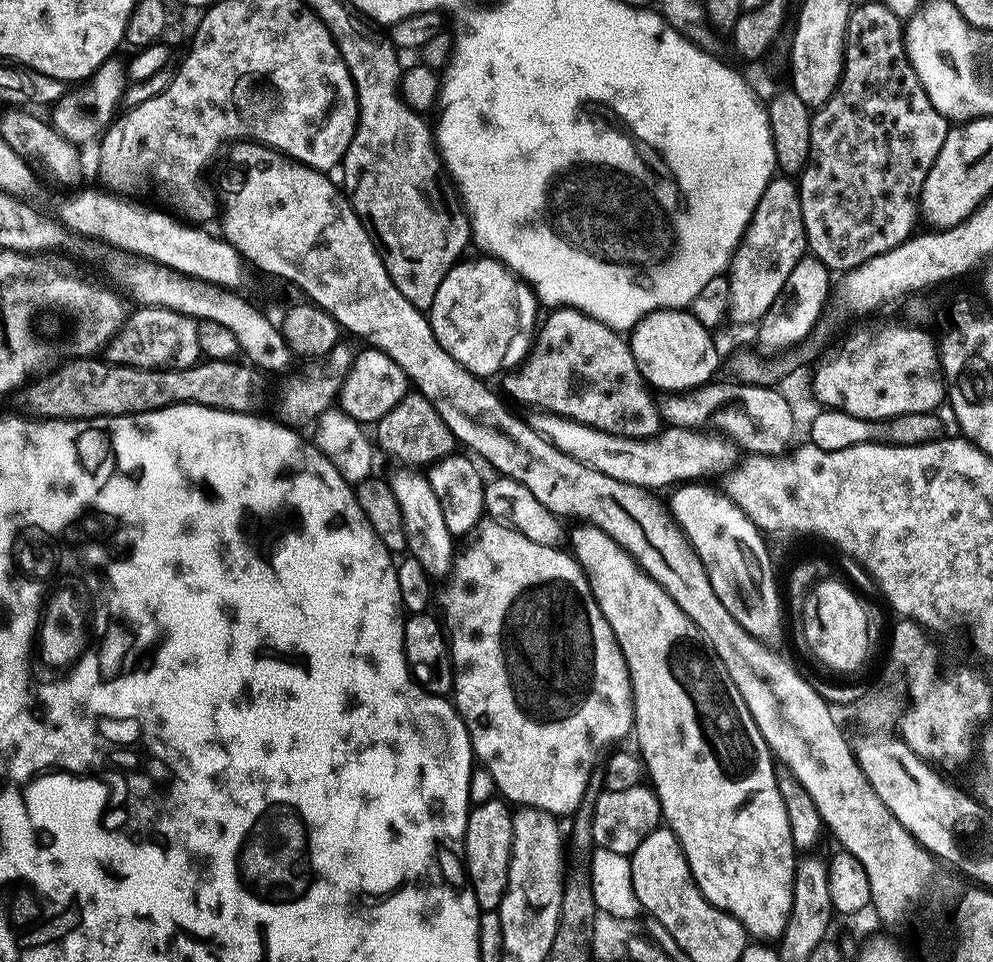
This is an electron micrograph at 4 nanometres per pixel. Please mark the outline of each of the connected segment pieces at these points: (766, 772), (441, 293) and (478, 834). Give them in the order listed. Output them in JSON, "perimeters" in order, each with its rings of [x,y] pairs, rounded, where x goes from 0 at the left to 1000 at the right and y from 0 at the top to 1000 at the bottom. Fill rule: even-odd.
{"perimeters":[[[[595,547],[585,548],[584,562],[577,570],[574,570],[575,577],[580,579],[588,591],[592,607],[596,610],[596,615],[600,619],[600,624],[604,627],[604,633],[614,647],[620,659],[620,665],[624,668],[624,675],[628,680],[628,685],[632,688],[632,696],[636,701],[636,727],[638,729],[638,762],[645,772],[644,785],[651,799],[652,810],[659,820],[662,830],[665,831],[665,843],[667,852],[677,866],[683,871],[685,883],[689,886],[689,891],[693,893],[693,899],[697,905],[697,912],[701,915],[701,920],[707,925],[720,944],[726,944],[728,948],[734,950],[744,958],[754,974],[764,975],[769,979],[777,979],[789,974],[794,955],[798,949],[798,922],[802,912],[804,901],[804,883],[798,874],[798,859],[793,846],[790,823],[785,815],[781,812],[782,791],[777,785],[777,779],[767,767],[747,721],[743,719],[743,713],[739,711],[739,705],[727,692],[723,680],[714,670],[712,665],[703,655],[703,651],[692,640],[683,629],[671,617],[671,613],[665,607],[660,607],[652,597],[645,591],[645,587],[632,577],[629,570],[623,570],[605,549]]],[[[484,267],[456,275],[438,307],[431,330],[442,359],[471,387],[492,393],[507,380],[520,349],[522,333],[516,312],[520,291],[498,267]]],[[[504,830],[480,836],[471,846],[465,874],[465,893],[471,920],[477,925],[477,933],[484,948],[501,947],[510,929],[516,891],[516,846],[517,841]]]]}

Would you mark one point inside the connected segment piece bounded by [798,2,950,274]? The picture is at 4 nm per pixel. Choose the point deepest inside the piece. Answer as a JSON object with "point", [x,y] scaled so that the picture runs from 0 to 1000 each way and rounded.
{"point":[866,202]}

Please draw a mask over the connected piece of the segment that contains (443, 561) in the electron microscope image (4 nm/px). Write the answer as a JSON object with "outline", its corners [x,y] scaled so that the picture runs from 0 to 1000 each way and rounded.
{"outline":[[[403,484],[393,495],[397,509],[397,518],[401,518],[401,526],[405,526],[405,543],[407,554],[411,560],[410,573],[420,581],[431,595],[432,600],[450,600],[455,593],[457,581],[457,559],[453,551],[449,551],[449,538],[445,538],[445,526],[433,505],[430,494],[415,484]]]}

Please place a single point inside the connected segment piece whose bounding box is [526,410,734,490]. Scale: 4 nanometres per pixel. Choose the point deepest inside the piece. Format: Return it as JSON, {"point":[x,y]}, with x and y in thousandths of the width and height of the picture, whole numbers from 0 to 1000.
{"point":[679,474]}

